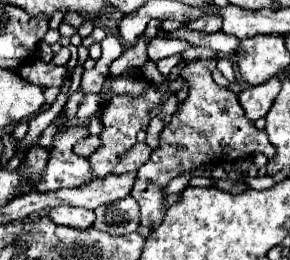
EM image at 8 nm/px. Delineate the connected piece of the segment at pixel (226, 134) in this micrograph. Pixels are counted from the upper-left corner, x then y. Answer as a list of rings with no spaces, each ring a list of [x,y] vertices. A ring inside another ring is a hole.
[[[198,58],[189,62],[181,71],[181,76],[188,82],[188,96],[184,102],[178,104],[170,124],[162,130],[160,146],[154,148],[150,160],[144,166],[140,166],[130,192],[130,196],[140,206],[140,226],[144,228],[154,230],[160,226],[166,212],[164,200],[168,196],[164,192],[164,186],[182,172],[206,166],[222,156],[226,156],[226,160],[238,160],[248,158],[256,152],[262,152],[266,156],[272,156],[274,152],[266,132],[258,130],[254,122],[244,116],[238,96],[212,80],[214,68],[216,68],[214,58],[208,60]]]

